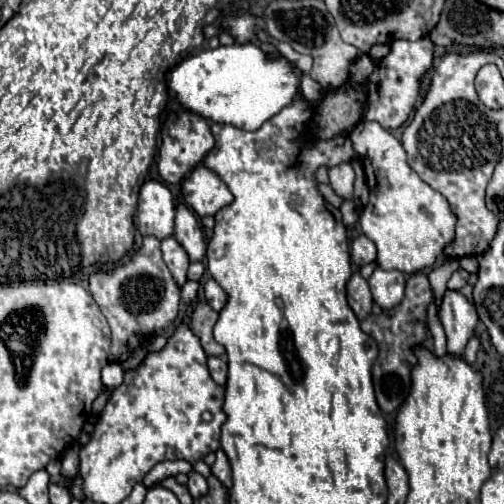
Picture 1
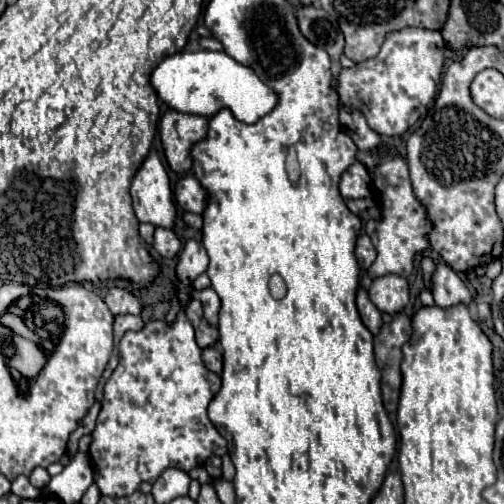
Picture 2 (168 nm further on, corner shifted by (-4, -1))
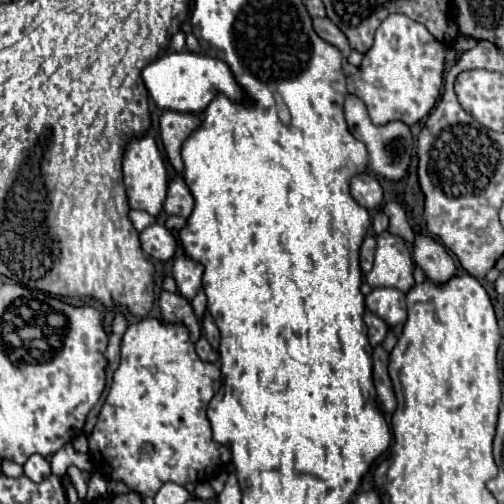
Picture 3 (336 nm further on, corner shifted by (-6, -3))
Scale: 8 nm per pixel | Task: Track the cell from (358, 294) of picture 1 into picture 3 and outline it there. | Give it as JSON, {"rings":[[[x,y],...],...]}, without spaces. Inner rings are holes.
{"rings":[[[365,312],[365,324],[367,324],[367,328],[369,328],[369,344],[375,348],[377,344],[381,344],[383,342],[383,338],[385,338],[385,334],[387,334],[387,324],[379,318],[379,316],[375,316],[373,312]]]}

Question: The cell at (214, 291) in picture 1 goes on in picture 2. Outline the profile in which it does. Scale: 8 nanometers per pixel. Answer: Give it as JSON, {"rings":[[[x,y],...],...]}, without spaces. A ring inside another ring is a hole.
{"rings":[[[205,288],[201,292],[193,292],[193,296],[201,300],[203,310],[205,310],[205,318],[209,320],[209,324],[217,326],[217,314],[221,308],[221,300],[219,300],[217,292],[213,292],[213,288]]]}

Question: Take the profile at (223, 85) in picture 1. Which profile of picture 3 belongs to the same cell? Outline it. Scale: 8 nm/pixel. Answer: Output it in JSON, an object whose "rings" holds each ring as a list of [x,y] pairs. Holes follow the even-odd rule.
{"rings":[[[188,50],[159,56],[155,62],[151,62],[143,68],[141,76],[143,76],[143,82],[147,86],[149,96],[163,110],[203,112],[205,106],[217,96],[217,92],[227,94],[231,100],[243,98],[243,90],[235,82],[233,74],[225,62],[203,56],[203,54],[193,54]]]}

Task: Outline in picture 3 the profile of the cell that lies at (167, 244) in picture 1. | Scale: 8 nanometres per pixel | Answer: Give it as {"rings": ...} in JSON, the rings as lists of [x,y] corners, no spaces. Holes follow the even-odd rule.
{"rings":[[[151,224],[151,226],[147,226],[147,230],[143,230],[139,234],[139,240],[141,240],[143,252],[147,256],[151,256],[151,258],[157,258],[157,260],[169,260],[169,258],[173,258],[175,248],[177,248],[173,232],[167,230],[163,224]]]}

